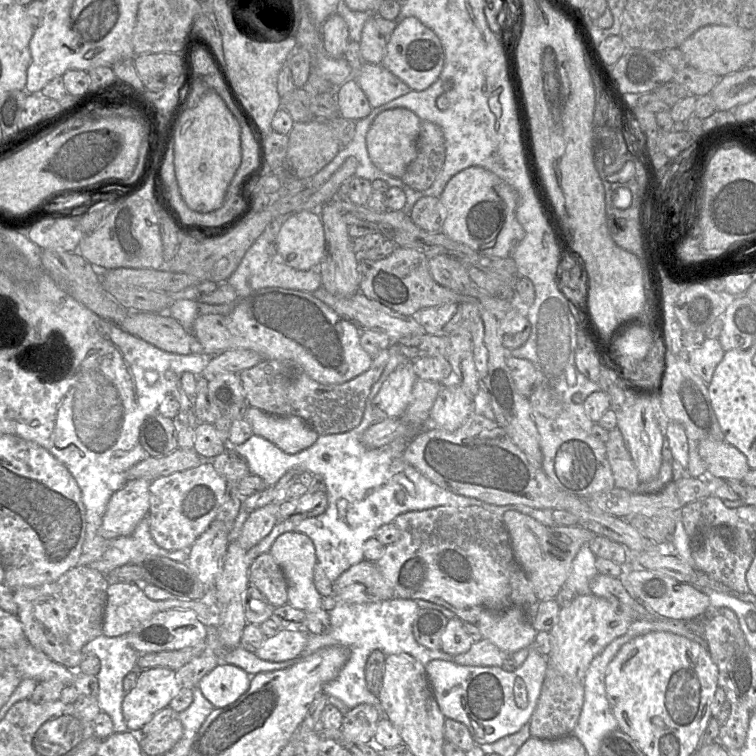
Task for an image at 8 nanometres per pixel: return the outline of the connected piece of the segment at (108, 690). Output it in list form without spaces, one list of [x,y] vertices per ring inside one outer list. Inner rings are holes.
[[[103,633],[84,645],[82,654],[83,657],[95,655],[100,661],[100,670],[96,675],[98,679],[97,700],[100,710],[112,719],[114,733],[128,731],[122,714],[122,701],[125,695],[123,679],[130,671],[137,669],[140,654],[129,644],[125,636],[109,637]]]

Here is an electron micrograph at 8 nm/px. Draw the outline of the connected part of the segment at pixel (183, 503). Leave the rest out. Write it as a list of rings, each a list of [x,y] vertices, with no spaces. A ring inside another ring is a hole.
[[[208,461],[197,467],[152,480],[149,486],[149,510],[146,518],[155,543],[168,551],[189,549],[215,519],[224,501],[227,483],[214,469],[213,463]]]

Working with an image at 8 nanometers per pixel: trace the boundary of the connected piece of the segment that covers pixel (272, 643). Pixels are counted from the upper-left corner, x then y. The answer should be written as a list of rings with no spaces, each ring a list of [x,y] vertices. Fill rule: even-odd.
[[[281,630],[272,637],[266,637],[254,654],[265,661],[282,662],[300,656],[309,637],[307,632]]]

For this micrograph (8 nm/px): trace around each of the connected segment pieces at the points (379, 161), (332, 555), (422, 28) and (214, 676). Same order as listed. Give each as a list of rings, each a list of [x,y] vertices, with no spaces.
[[[406,108],[388,109],[378,114],[366,134],[367,152],[372,163],[384,173],[400,179],[416,157],[421,122]]]
[[[395,354],[389,359],[379,380],[371,389],[361,423],[350,431],[319,435],[312,446],[296,454],[285,453],[269,440],[254,434],[243,444],[232,446],[245,459],[249,473],[261,477],[267,487],[276,484],[289,470],[303,468],[324,478],[328,498],[326,511],[317,517],[277,522],[265,538],[247,551],[248,562],[252,563],[258,556],[267,553],[281,534],[302,533],[312,540],[318,564],[334,582],[351,566],[364,560],[364,543],[374,538],[378,528],[393,523],[395,518],[403,513],[437,507],[470,507],[470,504],[478,503],[491,506],[481,500],[457,495],[441,488],[406,462],[403,451],[410,442],[408,439],[397,439],[377,449],[366,448],[361,443],[364,431],[379,422],[379,411],[372,404],[372,400],[384,381],[404,362],[406,360],[401,354]]]
[[[416,17],[401,20],[387,37],[386,52],[381,65],[397,76],[411,90],[422,91],[439,77],[445,61],[445,53],[438,36]]]
[[[221,662],[197,686],[203,696],[219,709],[237,701],[248,690],[250,680],[251,676],[241,668]]]

